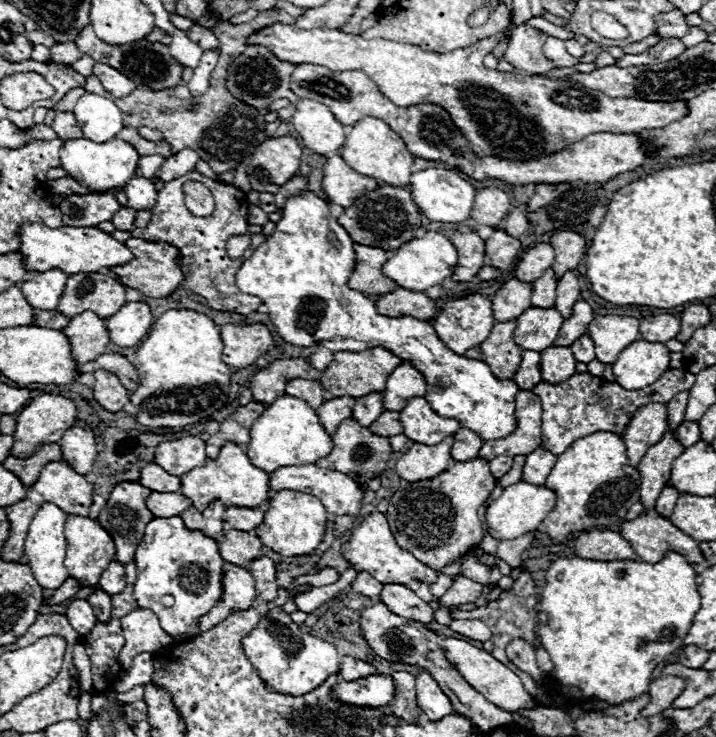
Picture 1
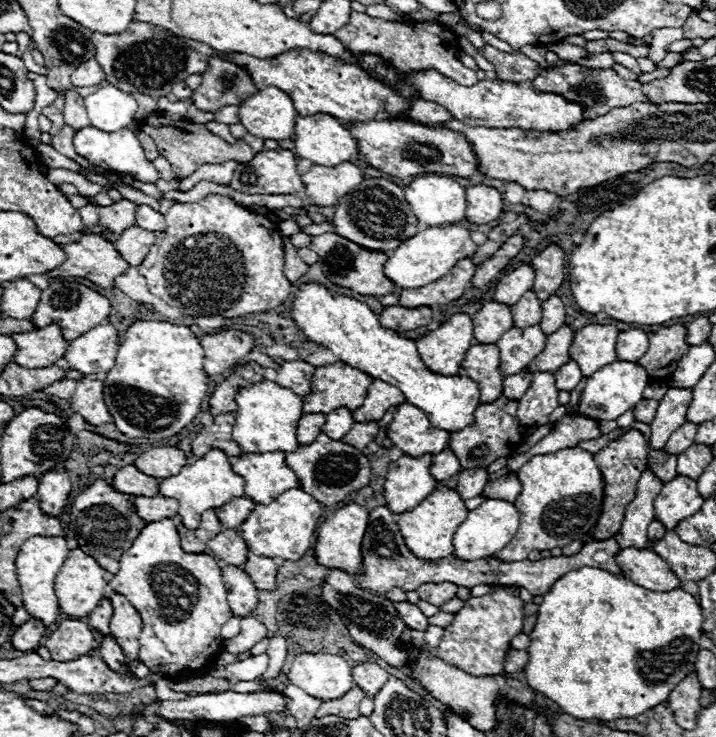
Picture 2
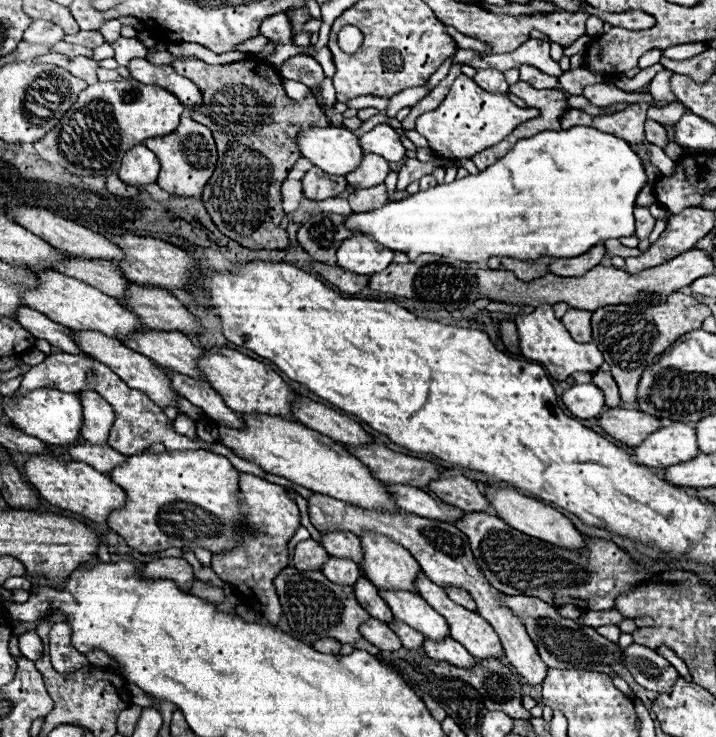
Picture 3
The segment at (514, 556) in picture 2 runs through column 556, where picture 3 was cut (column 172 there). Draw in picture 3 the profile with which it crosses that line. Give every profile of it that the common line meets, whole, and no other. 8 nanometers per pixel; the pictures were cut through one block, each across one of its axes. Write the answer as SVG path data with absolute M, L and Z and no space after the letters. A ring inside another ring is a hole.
M176 450L176 452L138 452L126 458L124 464L116 466L108 476L126 492L126 502L112 510L106 524L122 534L130 548L152 554L164 548L206 548L210 552L222 552L234 548L236 536L240 534L242 512L238 506L238 470L214 452L206 450Z

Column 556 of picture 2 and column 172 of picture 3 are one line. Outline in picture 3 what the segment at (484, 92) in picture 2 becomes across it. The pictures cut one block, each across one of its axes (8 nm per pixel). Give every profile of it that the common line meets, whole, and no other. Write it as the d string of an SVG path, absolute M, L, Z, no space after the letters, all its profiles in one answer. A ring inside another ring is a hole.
M132 78L114 82L98 82L80 92L74 106L44 138L34 142L34 148L44 162L56 162L64 166L68 172L74 172L78 176L110 176L120 168L120 158L132 146L142 144L146 138L166 136L174 132L180 122L182 112L184 112L184 106L174 98L174 94L170 94L168 90L160 86L146 86Z

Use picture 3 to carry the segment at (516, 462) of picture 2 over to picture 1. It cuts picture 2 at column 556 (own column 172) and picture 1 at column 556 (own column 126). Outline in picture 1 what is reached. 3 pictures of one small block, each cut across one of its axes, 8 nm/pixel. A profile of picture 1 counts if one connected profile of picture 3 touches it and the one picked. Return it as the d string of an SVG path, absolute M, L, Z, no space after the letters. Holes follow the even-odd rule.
M668 370L658 382L652 386L646 386L642 390L624 390L616 382L606 382L604 378L596 378L588 372L584 374L574 374L566 382L552 386L546 382L540 382L534 388L534 394L542 402L542 446L550 450L552 454L562 454L566 448L594 432L612 432L612 434L622 434L626 424L630 422L630 416L644 404L650 402L660 402L666 404L672 400L674 394L690 390L694 384L694 374L686 370Z

